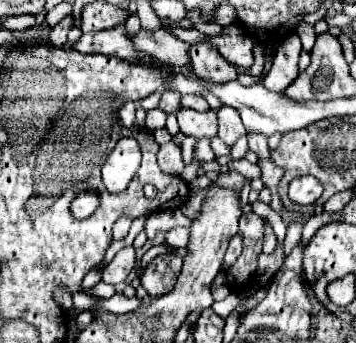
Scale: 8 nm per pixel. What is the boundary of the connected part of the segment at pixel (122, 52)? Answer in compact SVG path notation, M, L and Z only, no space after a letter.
M117 26L110 30L83 33L82 38L74 44L74 50L82 54L106 54L130 62L140 62L138 52L124 32L124 26Z

